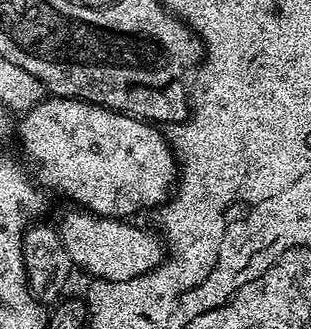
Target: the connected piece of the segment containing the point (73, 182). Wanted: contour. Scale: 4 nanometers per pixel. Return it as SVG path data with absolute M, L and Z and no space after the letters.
M48 96L43 101L37 103L35 107L29 110L22 118L23 121L18 122L17 137L19 133L19 141L23 144L23 149L27 152L27 157L35 165L43 165L43 173L47 176L47 181L59 193L64 193L69 200L80 209L86 209L88 213L94 213L97 217L117 217L120 219L134 218L134 213L138 209L151 209L163 204L172 196L173 190L177 185L177 162L172 146L169 144L168 138L158 133L160 131L154 124L148 124L126 113L116 113L113 109L105 109L101 105L90 105L87 101L74 101L68 97L52 97Z

